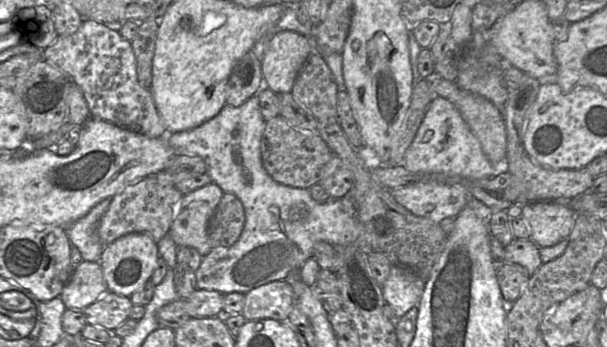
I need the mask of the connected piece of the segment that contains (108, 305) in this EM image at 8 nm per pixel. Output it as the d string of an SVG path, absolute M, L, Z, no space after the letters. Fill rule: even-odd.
M106 292L97 301L84 309L86 322L114 331L131 314L130 297Z

